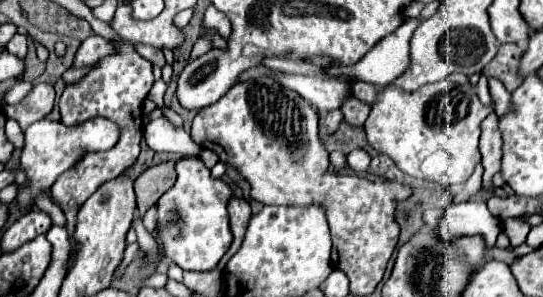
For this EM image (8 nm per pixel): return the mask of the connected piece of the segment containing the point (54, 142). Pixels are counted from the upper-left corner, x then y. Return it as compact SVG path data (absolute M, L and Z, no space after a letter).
M103 117L87 119L77 125L65 125L63 121L51 121L51 119L41 119L33 125L27 127L25 131L25 147L21 149L21 169L25 173L27 183L17 185L17 205L19 207L33 207L35 199L41 193L49 193L57 177L81 161L91 151L103 151L113 147L117 143L117 125Z

